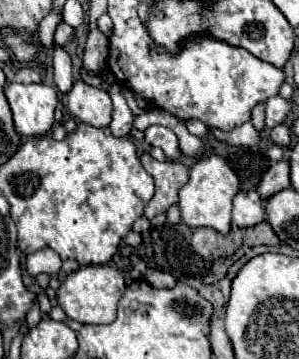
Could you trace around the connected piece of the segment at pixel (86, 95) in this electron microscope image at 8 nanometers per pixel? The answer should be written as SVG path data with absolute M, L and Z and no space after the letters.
M75 82L69 92L69 112L75 120L91 124L95 128L109 126L111 122L111 98L105 90L89 86L87 82Z

